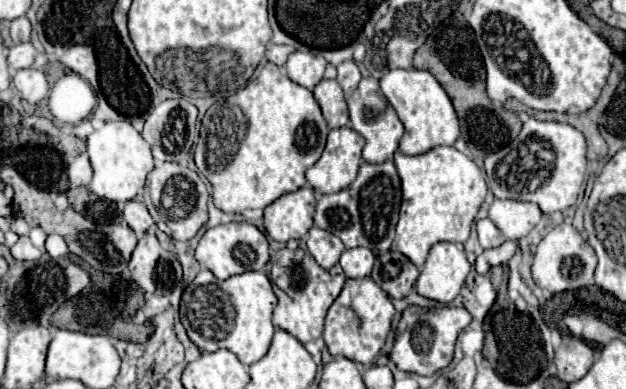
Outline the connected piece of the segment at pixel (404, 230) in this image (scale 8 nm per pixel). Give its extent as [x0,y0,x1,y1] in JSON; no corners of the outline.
[394,146,486,268]

